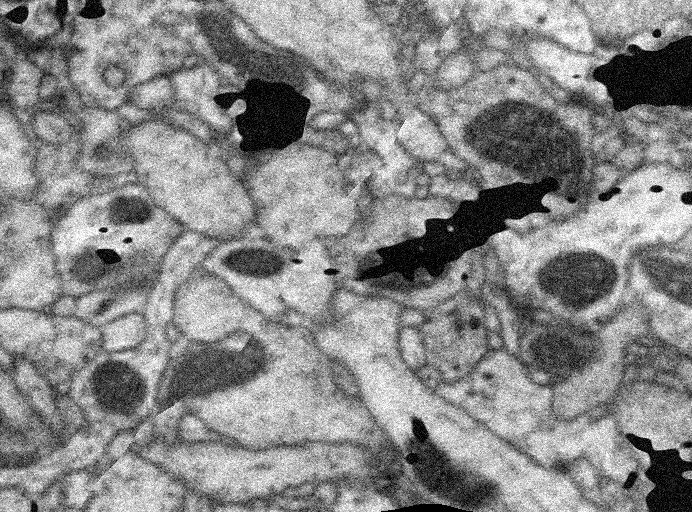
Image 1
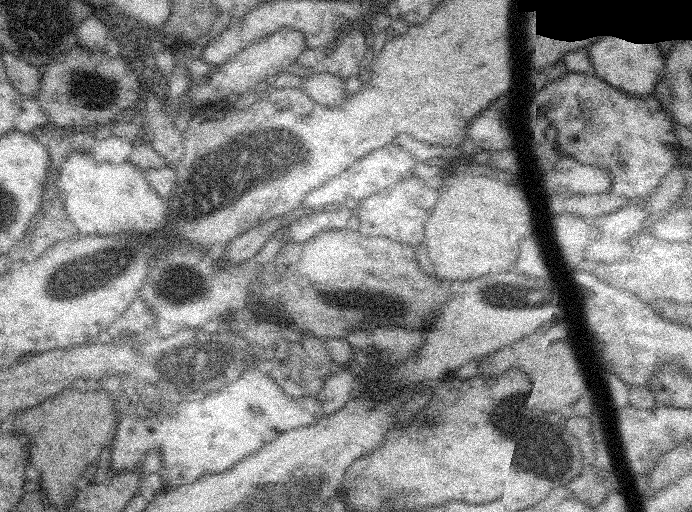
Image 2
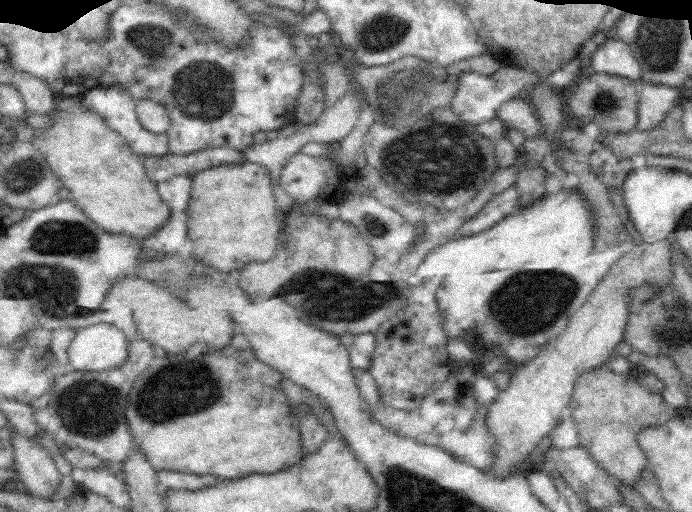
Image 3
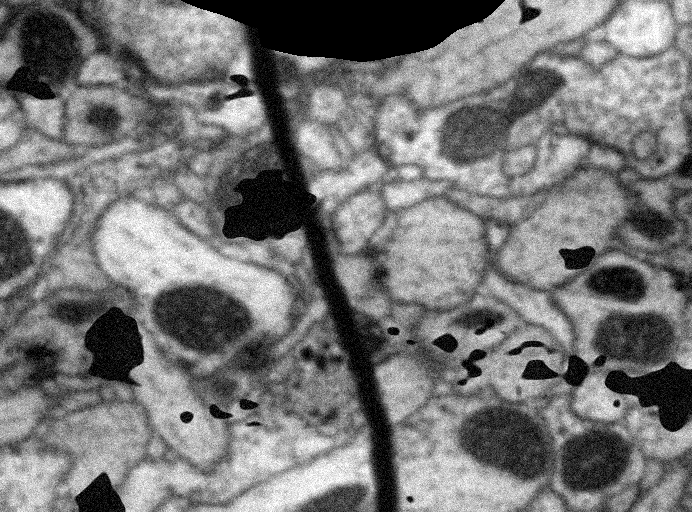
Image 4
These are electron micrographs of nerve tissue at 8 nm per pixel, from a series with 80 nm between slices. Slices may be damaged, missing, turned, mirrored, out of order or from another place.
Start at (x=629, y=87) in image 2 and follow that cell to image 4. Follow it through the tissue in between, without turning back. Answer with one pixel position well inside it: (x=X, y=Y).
(x=640, y=27)

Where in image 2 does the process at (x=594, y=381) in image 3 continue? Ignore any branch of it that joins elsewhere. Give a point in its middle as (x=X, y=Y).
(x=65, y=433)

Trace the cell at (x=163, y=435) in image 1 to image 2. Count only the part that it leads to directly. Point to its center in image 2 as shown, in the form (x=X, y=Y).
(x=590, y=487)

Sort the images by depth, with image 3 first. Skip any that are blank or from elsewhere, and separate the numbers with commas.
3, 4, 1, 2

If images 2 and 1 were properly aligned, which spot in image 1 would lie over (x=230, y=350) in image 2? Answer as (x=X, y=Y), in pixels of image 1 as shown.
(x=523, y=332)

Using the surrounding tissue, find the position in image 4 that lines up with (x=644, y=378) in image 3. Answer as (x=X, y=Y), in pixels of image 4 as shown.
(x=76, y=394)

